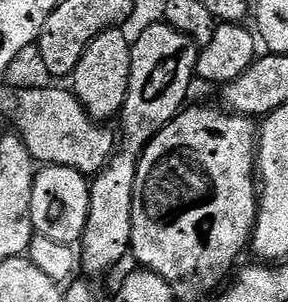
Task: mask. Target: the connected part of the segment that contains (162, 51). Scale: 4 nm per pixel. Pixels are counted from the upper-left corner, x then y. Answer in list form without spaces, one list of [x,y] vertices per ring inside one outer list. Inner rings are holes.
[[[164,23],[149,25],[138,35],[137,41],[135,37],[131,48],[129,86],[125,105],[119,114],[121,133],[125,138],[122,141],[120,138],[113,156],[105,168],[92,178],[89,187],[91,207],[87,215],[87,227],[79,242],[79,265],[84,276],[89,279],[103,276],[124,257],[130,256],[133,192],[141,152],[164,125],[174,121],[177,114],[186,108],[185,96],[195,82],[199,46],[183,35],[183,31],[175,31],[175,27]]]

